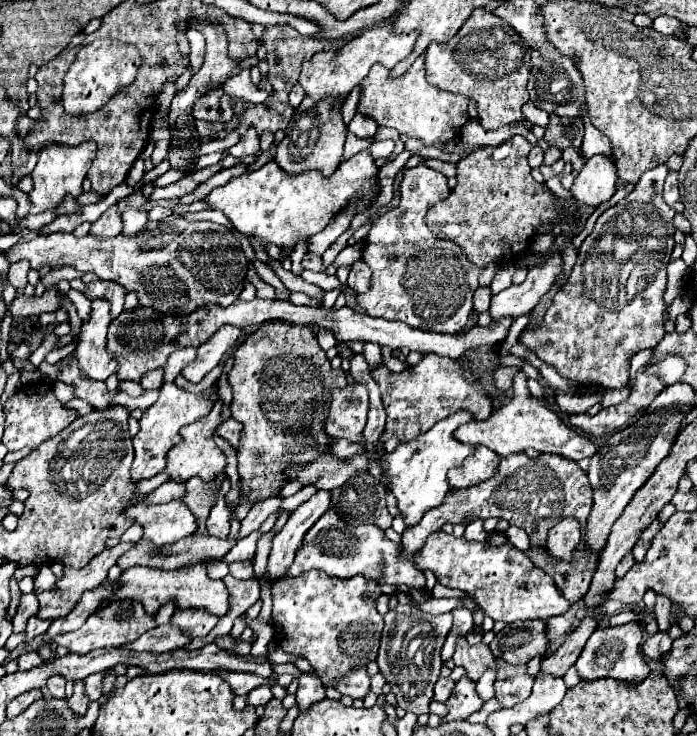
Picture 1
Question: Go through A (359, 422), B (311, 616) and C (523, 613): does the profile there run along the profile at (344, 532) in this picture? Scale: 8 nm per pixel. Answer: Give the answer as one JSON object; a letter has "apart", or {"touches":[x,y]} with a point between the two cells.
{"A":"apart","B":{"touches":[334,576]},"C":{"touches":[416,567]}}

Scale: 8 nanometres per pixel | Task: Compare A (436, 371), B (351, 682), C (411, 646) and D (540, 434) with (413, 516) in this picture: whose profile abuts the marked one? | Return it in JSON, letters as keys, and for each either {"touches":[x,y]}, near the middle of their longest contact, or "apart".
{"A":{"touches":[440,421]},"B":"apart","C":"apart","D":{"touches":[462,441]}}

